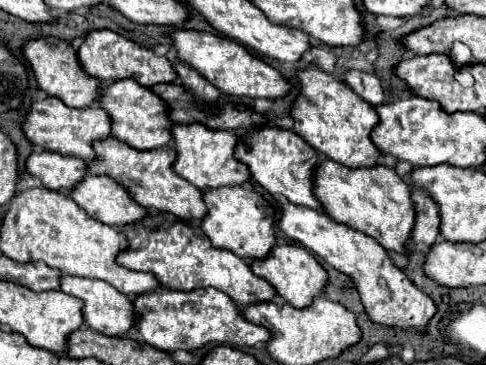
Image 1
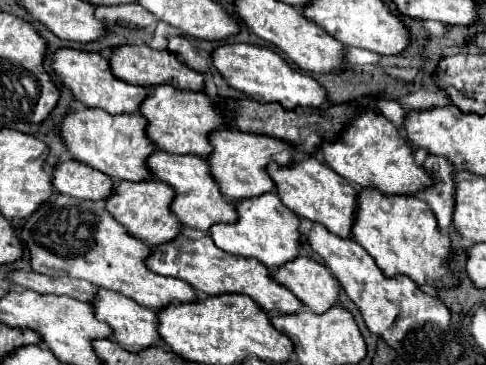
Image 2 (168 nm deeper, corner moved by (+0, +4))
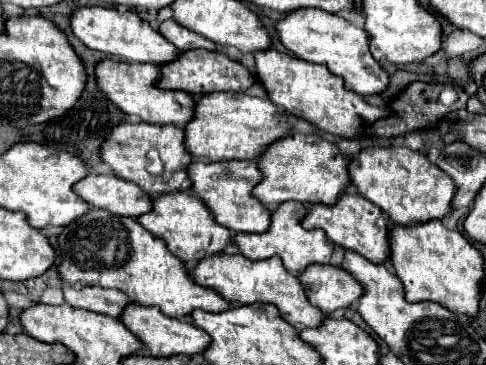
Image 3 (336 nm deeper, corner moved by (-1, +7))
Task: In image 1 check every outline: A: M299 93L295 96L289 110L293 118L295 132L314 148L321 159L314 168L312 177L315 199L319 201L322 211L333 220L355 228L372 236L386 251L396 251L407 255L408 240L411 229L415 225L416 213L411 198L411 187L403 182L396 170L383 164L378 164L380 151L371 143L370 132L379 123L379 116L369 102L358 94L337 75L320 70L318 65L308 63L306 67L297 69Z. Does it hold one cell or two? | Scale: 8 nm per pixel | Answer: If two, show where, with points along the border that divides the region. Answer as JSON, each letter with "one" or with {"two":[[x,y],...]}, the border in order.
{"A":{"two":[[321,158],[323,156],[334,159],[348,167],[373,166],[377,163]]}}

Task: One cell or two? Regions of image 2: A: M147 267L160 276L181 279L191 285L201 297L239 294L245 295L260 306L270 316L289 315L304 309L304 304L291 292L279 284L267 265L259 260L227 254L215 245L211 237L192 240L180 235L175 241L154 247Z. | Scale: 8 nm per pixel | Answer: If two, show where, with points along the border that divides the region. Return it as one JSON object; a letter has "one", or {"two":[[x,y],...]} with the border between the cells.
{"A":"one"}

